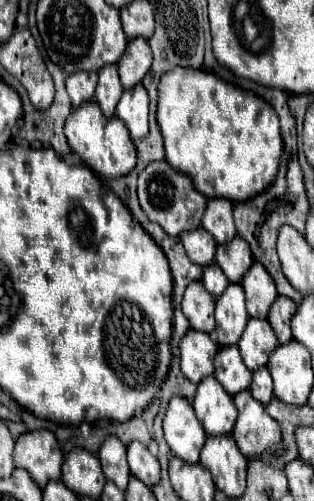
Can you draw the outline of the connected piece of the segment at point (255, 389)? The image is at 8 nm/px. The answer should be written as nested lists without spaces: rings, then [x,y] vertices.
[[[259,368],[253,372],[253,382],[251,382],[249,390],[251,390],[253,398],[263,404],[267,404],[273,398],[273,380],[271,380],[267,368]]]

